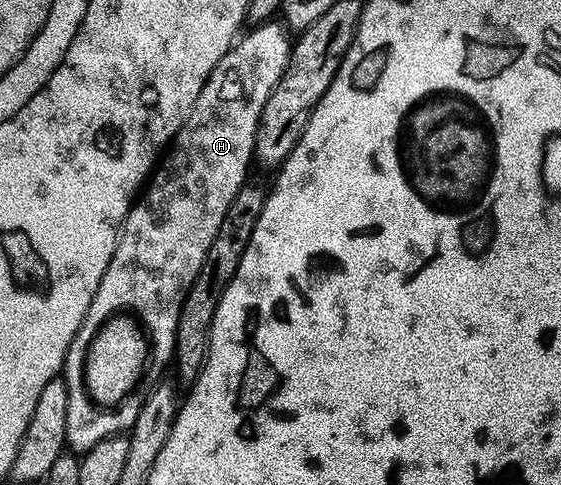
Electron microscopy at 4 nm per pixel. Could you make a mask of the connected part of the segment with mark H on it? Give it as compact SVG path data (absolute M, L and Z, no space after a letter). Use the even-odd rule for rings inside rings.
M266 22L250 27L244 35L234 43L223 58L211 70L203 90L199 90L199 98L195 98L195 106L191 106L191 114L183 122L183 126L173 137L159 167L152 173L139 199L129 209L125 220L121 224L121 231L117 233L115 254L111 254L111 262L99 282L99 290L95 290L95 298L91 298L91 306L87 306L87 314L71 342L65 355L63 379L67 386L67 434L65 443L74 453L84 454L95 446L95 442L103 442L103 438L120 436L128 433L135 418L139 418L139 410L143 410L143 402L147 394L166 375L171 361L174 359L173 347L179 314L183 306L183 298L187 290L195 282L199 274L199 266L203 266L203 258L207 258L207 250L211 250L211 242L215 242L215 234L219 234L219 226L223 226L223 218L239 190L247 183L245 175L249 172L249 163L254 163L253 147L255 146L255 130L259 126L259 118L267 98L275 90L279 78L285 73L289 64L289 49L291 36L284 23ZM115 308L135 308L147 322L149 330L155 338L155 366L153 376L147 380L141 396L129 400L119 416L99 414L87 402L81 390L81 358L83 348L89 336L101 336L95 330L105 330L99 326L101 318Z

